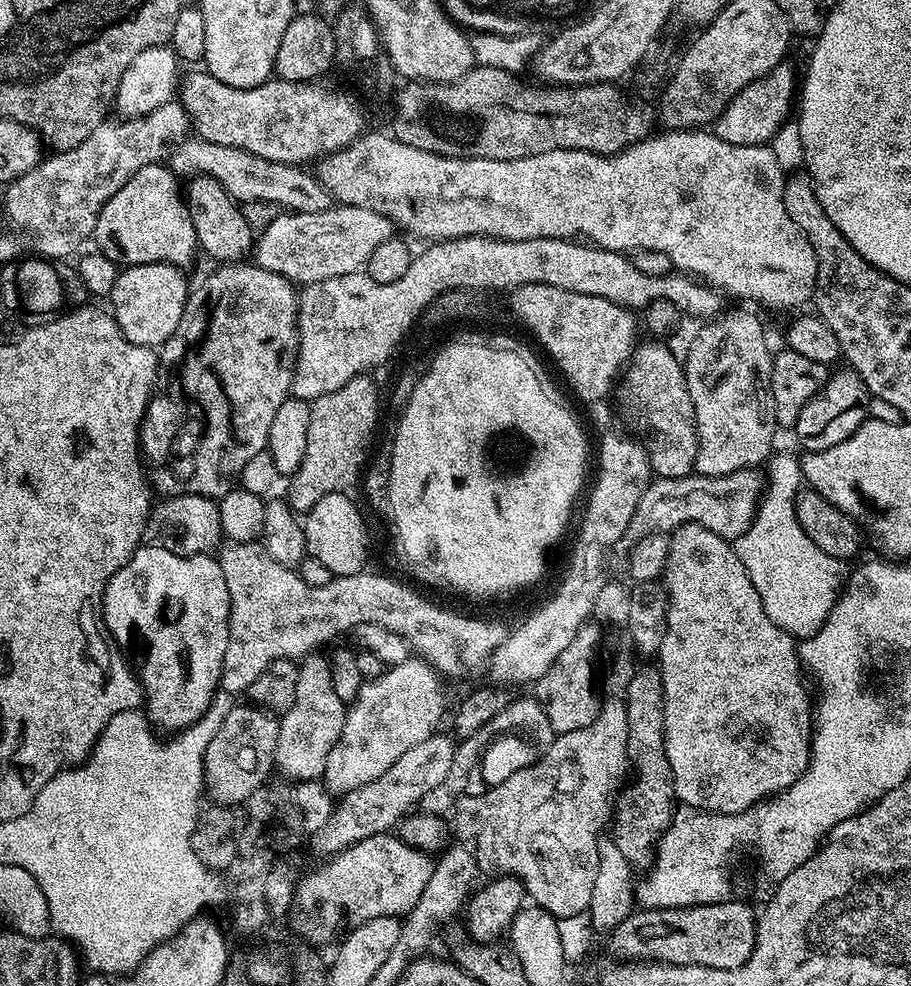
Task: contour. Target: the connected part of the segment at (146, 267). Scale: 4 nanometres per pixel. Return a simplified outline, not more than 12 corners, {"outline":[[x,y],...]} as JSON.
{"outline":[[130,264],[110,315],[138,346],[178,330],[190,283],[173,264]]}

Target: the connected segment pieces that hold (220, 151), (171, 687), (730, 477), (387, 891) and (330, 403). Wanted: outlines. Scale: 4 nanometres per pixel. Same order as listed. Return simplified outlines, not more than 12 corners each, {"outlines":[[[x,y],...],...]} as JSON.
{"outlines":[[[195,134],[171,149],[180,178],[214,178],[237,202],[326,211],[311,171]],[[137,548],[102,612],[150,642],[146,715],[175,734],[220,688],[215,555]],[[756,468],[725,476],[653,479],[626,526],[623,543],[671,533],[672,500],[715,496],[736,541],[762,499]],[[362,838],[309,876],[286,915],[312,944],[404,918],[433,857]],[[361,374],[311,401],[286,501],[306,514],[361,479],[382,416]]]}

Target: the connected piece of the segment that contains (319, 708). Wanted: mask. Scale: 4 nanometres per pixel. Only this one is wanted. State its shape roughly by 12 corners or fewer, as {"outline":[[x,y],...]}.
{"outline":[[328,656],[299,661],[275,767],[319,781],[344,725]]}

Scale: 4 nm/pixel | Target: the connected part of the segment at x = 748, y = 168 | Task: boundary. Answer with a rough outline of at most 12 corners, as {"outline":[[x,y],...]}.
{"outline":[[700,128],[576,164],[544,228],[792,308],[817,259],[772,148]]}

